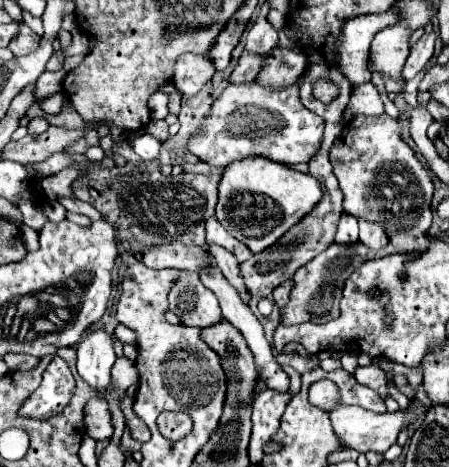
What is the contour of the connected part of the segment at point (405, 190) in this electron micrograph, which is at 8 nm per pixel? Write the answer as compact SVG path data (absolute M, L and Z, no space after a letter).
M387 113L379 117L357 117L351 123L345 125L341 135L331 147L329 153L333 173L339 181L339 187L345 195L343 199L343 211L365 221L377 221L385 227L387 237L391 239L393 247L401 255L421 255L425 249L429 249L429 227L433 221L431 213L431 199L433 199L433 181L429 171L423 167L423 163L417 159L415 151L403 141L401 137L401 125L397 119L389 117Z

